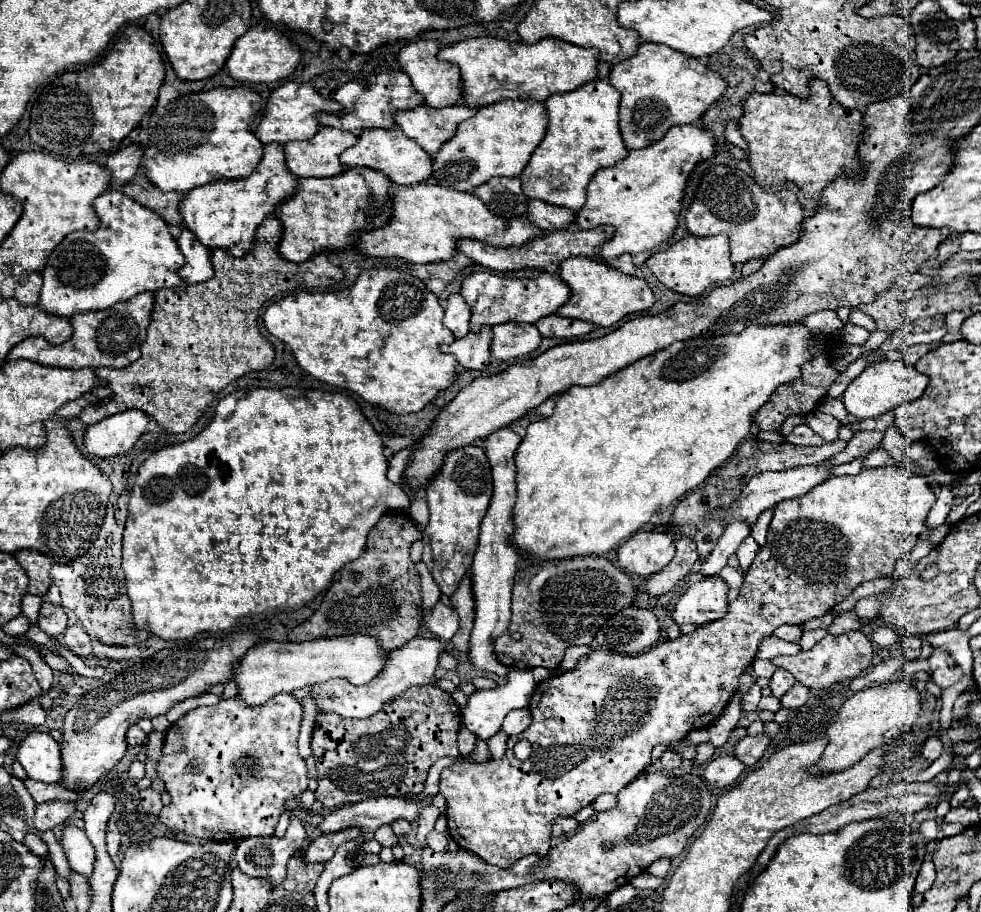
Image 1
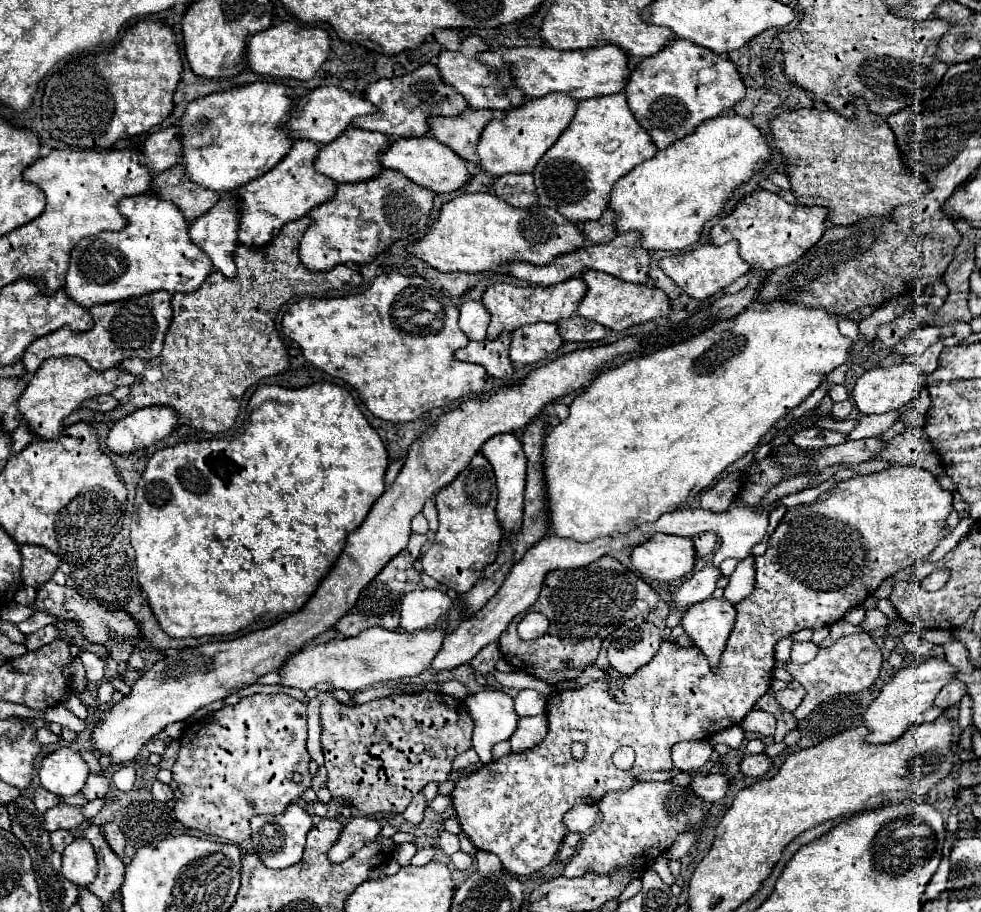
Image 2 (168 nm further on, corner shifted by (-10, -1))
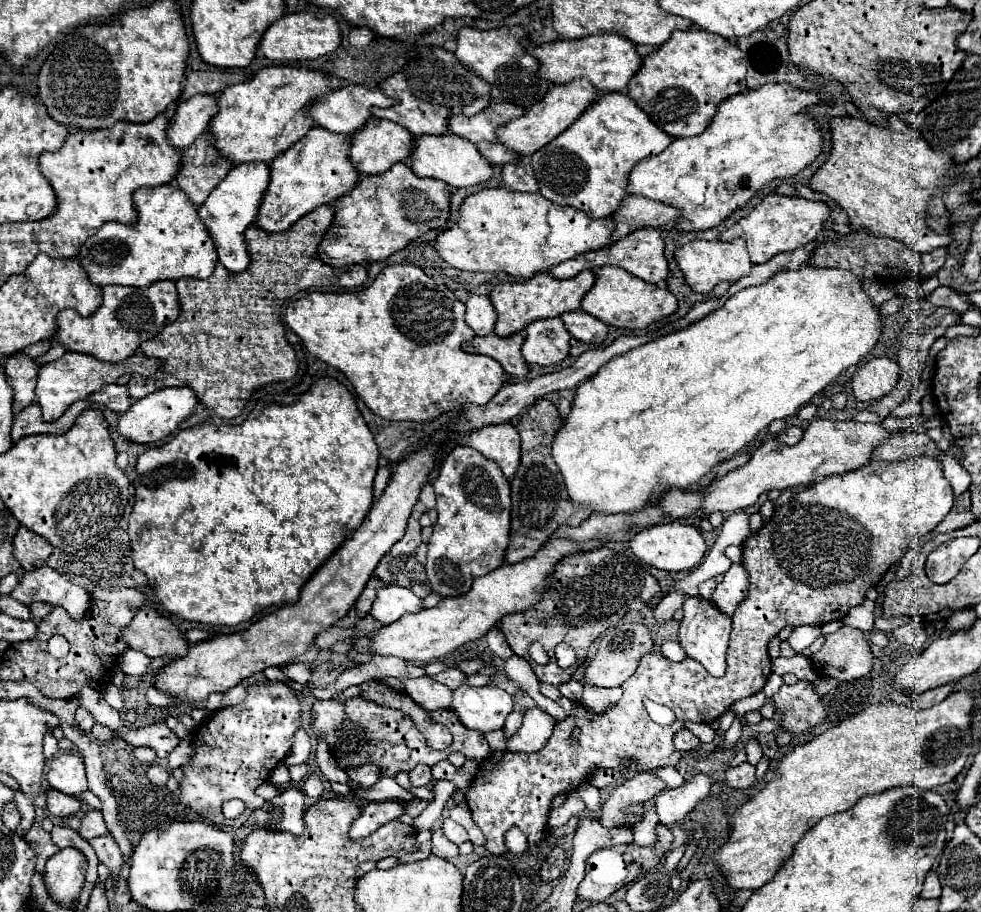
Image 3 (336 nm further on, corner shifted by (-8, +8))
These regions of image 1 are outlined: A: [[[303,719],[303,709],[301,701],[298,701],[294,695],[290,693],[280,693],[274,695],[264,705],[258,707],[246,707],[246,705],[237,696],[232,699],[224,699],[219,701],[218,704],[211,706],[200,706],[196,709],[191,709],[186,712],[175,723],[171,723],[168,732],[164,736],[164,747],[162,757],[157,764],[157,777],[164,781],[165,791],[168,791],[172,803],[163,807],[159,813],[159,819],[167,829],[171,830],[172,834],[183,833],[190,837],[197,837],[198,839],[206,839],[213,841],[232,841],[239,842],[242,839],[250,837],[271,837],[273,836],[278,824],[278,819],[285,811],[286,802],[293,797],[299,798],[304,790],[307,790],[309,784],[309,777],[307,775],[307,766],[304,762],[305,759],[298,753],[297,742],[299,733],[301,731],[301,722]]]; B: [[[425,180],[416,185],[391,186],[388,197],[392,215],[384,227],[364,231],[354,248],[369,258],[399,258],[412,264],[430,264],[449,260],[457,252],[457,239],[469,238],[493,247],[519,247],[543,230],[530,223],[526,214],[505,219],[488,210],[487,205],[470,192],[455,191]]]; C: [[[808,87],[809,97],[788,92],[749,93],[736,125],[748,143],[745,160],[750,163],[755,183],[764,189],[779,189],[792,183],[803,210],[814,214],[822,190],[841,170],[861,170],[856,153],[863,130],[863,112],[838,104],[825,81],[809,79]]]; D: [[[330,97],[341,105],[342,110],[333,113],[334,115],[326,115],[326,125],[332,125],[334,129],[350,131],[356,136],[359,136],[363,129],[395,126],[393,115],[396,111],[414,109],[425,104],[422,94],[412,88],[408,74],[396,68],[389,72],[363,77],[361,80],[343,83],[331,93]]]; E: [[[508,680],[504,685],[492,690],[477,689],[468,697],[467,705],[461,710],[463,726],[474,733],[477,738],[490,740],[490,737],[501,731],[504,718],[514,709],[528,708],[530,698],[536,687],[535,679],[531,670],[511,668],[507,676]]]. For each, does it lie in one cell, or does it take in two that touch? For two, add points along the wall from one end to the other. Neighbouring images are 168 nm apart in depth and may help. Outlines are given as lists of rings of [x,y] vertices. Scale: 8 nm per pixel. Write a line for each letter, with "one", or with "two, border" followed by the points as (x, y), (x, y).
A: one
B: one
C: one
D: one
E: one

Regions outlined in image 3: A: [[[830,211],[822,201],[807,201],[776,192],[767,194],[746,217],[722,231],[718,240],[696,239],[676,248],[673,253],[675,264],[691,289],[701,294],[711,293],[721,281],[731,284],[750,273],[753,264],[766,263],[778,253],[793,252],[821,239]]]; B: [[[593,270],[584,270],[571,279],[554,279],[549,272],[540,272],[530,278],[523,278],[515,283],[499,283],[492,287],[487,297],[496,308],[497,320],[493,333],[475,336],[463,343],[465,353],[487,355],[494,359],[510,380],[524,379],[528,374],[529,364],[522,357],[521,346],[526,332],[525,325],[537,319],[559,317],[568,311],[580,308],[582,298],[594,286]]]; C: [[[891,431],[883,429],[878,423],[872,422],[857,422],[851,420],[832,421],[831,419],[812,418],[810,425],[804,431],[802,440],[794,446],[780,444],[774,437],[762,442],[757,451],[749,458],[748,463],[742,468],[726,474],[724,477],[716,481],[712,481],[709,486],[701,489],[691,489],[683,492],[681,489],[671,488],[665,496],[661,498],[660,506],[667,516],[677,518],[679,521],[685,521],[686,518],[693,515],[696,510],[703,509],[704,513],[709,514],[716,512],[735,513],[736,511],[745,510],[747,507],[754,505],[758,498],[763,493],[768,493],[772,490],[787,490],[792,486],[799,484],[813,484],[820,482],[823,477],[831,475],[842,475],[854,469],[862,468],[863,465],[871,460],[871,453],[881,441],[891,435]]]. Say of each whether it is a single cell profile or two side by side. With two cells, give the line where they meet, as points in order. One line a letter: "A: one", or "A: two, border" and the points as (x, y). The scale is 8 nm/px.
A: two, border (718, 240), (730, 241), (736, 236), (740, 236), (746, 245), (747, 253), (753, 263)
B: two, border (523, 330), (517, 330), (507, 336), (499, 336), (493, 332)
C: one

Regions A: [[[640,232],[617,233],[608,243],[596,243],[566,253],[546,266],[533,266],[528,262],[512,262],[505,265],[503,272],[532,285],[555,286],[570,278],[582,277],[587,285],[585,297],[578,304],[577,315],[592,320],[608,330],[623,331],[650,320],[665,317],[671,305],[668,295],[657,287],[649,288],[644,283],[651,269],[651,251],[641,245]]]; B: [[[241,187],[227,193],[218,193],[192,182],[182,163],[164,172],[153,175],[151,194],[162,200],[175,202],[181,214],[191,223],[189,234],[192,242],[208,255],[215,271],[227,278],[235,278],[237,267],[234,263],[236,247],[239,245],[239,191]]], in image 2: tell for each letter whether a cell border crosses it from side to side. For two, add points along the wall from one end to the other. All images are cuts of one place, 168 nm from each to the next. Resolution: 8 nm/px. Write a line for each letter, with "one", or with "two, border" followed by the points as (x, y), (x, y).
A: two, border (582, 276), (586, 269), (595, 269), (605, 271), (621, 279), (643, 284)
B: two, border (221, 193), (218, 201), (194, 221), (190, 222)

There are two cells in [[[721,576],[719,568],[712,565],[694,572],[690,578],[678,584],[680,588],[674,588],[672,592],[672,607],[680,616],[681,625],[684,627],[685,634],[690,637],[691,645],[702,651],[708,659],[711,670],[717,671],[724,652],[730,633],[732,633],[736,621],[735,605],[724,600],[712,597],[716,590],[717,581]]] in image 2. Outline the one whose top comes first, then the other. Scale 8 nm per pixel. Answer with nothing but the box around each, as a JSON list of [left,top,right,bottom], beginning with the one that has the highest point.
[[672,565,721,616],[681,598,736,671]]

